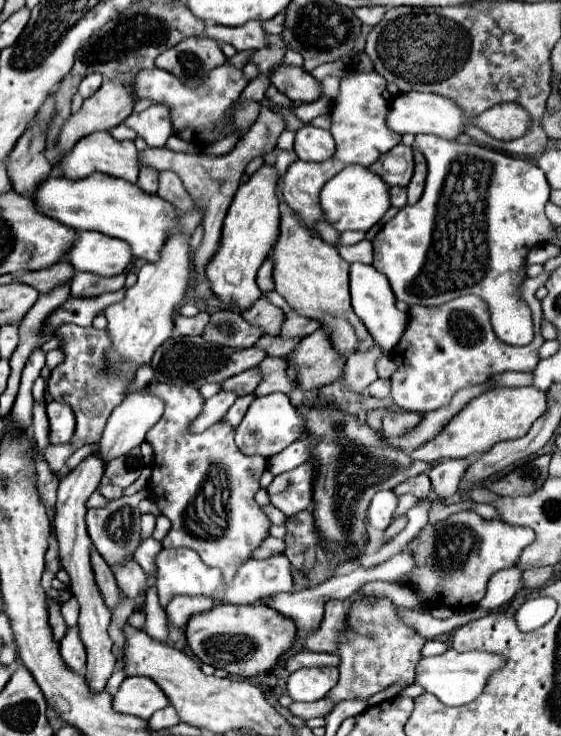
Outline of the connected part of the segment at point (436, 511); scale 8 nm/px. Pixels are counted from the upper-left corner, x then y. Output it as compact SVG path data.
M466 499L466 501L456 503L456 505L434 503L432 509L430 509L430 515L428 515L428 525L436 525L438 521L444 521L444 519L448 519L450 515L460 513L460 511L472 511L472 505L476 505L472 499Z

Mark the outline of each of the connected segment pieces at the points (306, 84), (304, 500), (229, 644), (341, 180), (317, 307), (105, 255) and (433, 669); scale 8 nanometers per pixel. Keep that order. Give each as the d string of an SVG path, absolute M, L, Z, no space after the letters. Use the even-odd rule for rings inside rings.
M278 65L270 73L270 81L280 93L284 93L292 101L312 103L322 95L320 81L316 81L310 73L296 65Z
M302 463L300 467L276 475L268 487L270 503L278 507L286 517L308 509L312 505L312 465Z
M214 605L208 613L188 619L184 635L188 647L202 663L224 669L230 675L252 677L270 671L280 655L290 649L296 625L264 605Z
M348 165L336 177L332 177L320 191L320 207L330 225L336 227L338 233L344 231L368 231L372 225L380 221L380 217L390 207L388 201L388 185L366 167Z
M284 213L280 217L280 235L278 235L278 241L274 243L272 247L272 253L270 253L272 261L276 261L274 265L274 285L276 285L276 291L288 301L288 305L298 313L298 315L306 315L306 317L312 317L312 319L318 319L322 323L322 327L330 329L330 337L332 337L332 345L344 355L348 357L350 353L354 351L366 351L372 347L372 337L370 333L366 331L364 323L356 317L356 313L352 311L352 305L350 305L350 291L348 291L348 271L350 271L350 263L346 263L338 249L334 245L328 245L326 241L320 239L320 235L312 233L310 229L306 229L306 225L302 225L294 215L290 213Z
M80 231L74 245L68 249L68 263L74 271L100 273L102 277L122 273L130 259L132 253L124 241L98 231Z
M450 647L446 653L438 657L426 657L418 663L416 683L422 685L428 693L436 695L444 705L464 705L474 701L482 693L488 677L502 667L504 667L504 657L498 653L486 653L486 651L460 653Z

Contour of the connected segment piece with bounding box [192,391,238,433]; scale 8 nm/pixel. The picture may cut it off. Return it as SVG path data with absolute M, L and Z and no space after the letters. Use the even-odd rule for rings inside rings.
M220 391L218 395L206 399L200 417L196 417L196 419L192 421L192 431L194 431L194 433L200 433L200 431L208 429L210 425L222 421L224 415L226 415L226 411L230 409L230 405L232 405L236 399L238 399L238 395L236 395L236 393L228 393L228 391Z

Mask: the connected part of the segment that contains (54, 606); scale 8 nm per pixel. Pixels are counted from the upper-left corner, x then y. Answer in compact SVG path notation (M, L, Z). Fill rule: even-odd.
M50 601L48 603L48 611L50 611L50 627L52 627L52 633L60 641L66 635L66 629L68 629L66 623L64 623L64 617L60 613L60 605L56 601Z

